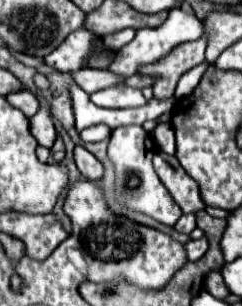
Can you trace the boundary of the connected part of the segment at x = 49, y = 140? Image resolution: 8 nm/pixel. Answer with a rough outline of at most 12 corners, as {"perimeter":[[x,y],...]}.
{"perimeter":[[47,102],[31,118],[31,134],[41,146],[53,146],[57,134]]}

